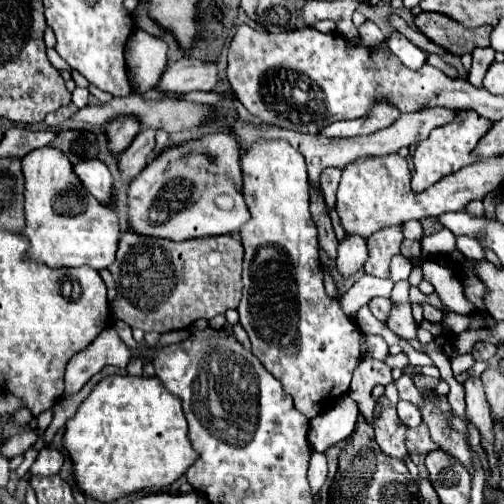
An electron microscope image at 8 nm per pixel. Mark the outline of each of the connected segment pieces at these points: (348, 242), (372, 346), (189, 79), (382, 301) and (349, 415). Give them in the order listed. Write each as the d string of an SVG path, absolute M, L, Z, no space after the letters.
M347 233L345 239L341 239L339 243L339 255L335 263L337 263L339 273L343 273L343 277L349 277L363 267L367 257L369 257L367 239L355 233Z
M363 335L363 353L383 361L387 357L387 343L377 335Z
M179 59L165 69L155 85L161 93L187 93L187 91L211 91L217 83L215 67L199 67L197 59Z
M375 297L375 299L371 299L371 301L369 301L369 307L371 307L371 313L373 313L377 319L387 321L387 315L389 315L389 311L391 311L393 303L391 303L391 299Z
M349 395L337 399L333 407L311 419L309 439L313 451L327 451L329 447L347 439L353 433L357 419L359 419L357 403Z

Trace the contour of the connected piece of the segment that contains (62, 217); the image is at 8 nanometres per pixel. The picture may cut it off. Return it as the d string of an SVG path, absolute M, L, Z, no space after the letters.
M43 147L27 153L23 157L23 175L25 175L25 235L31 243L27 255L29 259L35 259L39 263L49 263L49 267L81 267L89 265L97 271L107 269L115 261L117 245L119 245L119 217L113 209L103 207L81 183L81 179L75 175L75 169L71 161L65 157L61 149L55 147Z

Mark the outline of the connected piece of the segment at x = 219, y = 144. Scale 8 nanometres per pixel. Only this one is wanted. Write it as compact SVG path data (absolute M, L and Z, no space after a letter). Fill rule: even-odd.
M221 129L207 133L201 139L165 147L129 185L127 213L131 229L143 235L175 241L239 233L251 219L243 199L243 173L239 161L241 147L231 129ZM223 193L231 193L231 209L217 207L215 197Z

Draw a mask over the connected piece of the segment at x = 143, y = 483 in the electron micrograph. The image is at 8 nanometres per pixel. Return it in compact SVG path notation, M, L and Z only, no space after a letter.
M115 375L99 381L91 395L81 403L75 417L67 421L63 445L75 463L75 479L79 487L99 501L113 501L145 487L171 485L199 457L187 437L187 421L181 409L181 399L171 395L157 377L147 375Z

